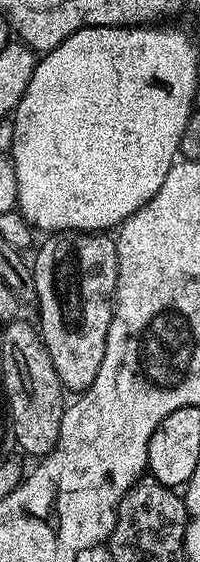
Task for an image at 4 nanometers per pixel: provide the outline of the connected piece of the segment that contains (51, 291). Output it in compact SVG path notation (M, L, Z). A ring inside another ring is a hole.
M57 231L49 237L41 245L41 250L37 253L37 258L32 258L31 268L33 271L33 292L35 294L35 302L41 308L41 325L39 324L39 332L42 341L45 343L45 350L51 355L55 371L59 375L62 386L70 394L80 395L91 387L91 383L95 383L95 375L99 375L99 366L103 364L103 355L107 351L107 335L111 327L111 319L113 318L113 306L117 296L117 242L108 232L105 231Z

